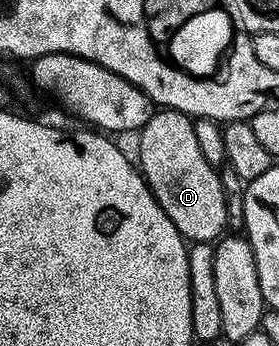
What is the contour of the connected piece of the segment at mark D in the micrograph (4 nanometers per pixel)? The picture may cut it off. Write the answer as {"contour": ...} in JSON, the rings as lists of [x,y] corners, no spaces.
{"contour":[[[172,108],[153,111],[152,117],[145,122],[144,127],[138,133],[140,139],[140,160],[138,167],[141,176],[152,191],[152,197],[162,206],[166,218],[174,222],[178,234],[185,241],[206,244],[216,242],[225,235],[224,227],[228,224],[228,204],[224,201],[224,184],[220,181],[218,173],[212,169],[210,161],[204,157],[204,148],[192,129],[193,117],[176,112]]]}

